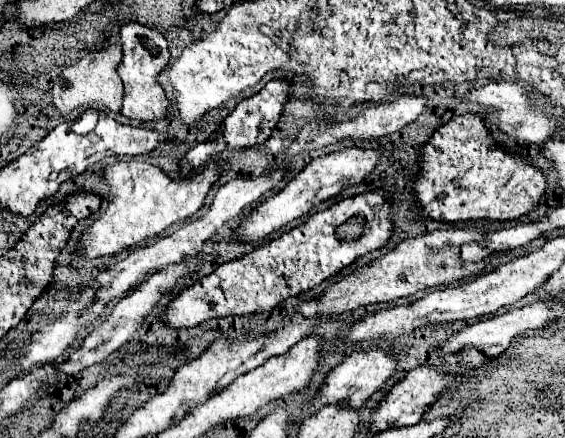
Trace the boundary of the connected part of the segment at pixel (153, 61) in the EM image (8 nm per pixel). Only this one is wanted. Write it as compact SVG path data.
M128 21L120 27L120 41L122 41L122 49L124 49L122 63L118 65L118 75L124 81L124 103L122 103L120 113L134 121L164 119L168 99L158 81L162 69L170 61L170 51L168 51L168 43L166 43L164 35L158 33L156 29Z

